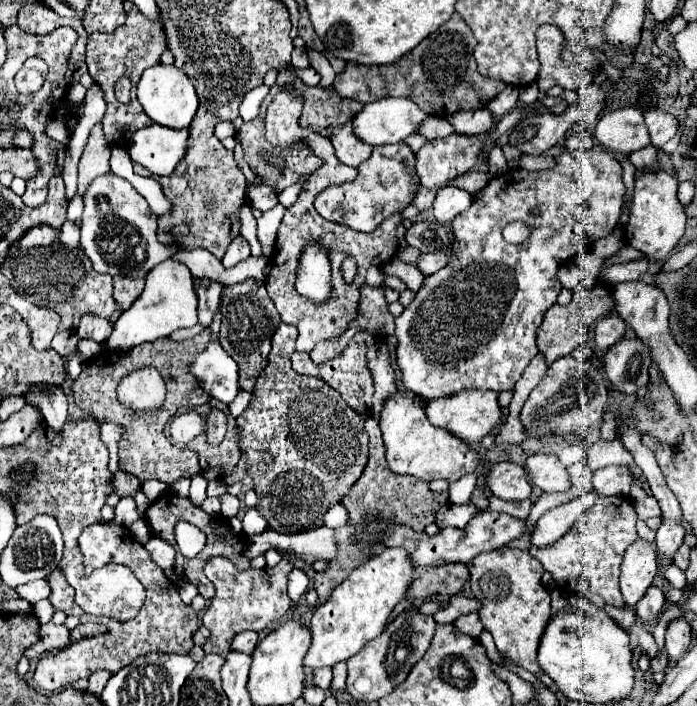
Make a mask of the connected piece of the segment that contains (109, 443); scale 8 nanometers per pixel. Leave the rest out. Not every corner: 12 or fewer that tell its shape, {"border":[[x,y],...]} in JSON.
{"border":[[113,423],[101,425],[101,441],[109,449],[109,471],[115,473],[117,443],[123,427]]}

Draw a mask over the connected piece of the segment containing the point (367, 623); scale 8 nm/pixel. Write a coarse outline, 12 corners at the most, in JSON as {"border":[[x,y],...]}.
{"border":[[405,549],[353,569],[313,613],[303,665],[379,637],[415,579]]}

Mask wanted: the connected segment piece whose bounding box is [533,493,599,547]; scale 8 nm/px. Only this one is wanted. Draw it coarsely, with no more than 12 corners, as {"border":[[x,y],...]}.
{"border":[[589,493],[541,515],[533,547],[547,547],[599,499]]}

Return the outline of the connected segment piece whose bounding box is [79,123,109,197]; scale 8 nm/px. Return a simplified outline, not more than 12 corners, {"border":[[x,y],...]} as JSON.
{"border":[[101,123],[91,129],[79,161],[79,195],[109,171]]}

